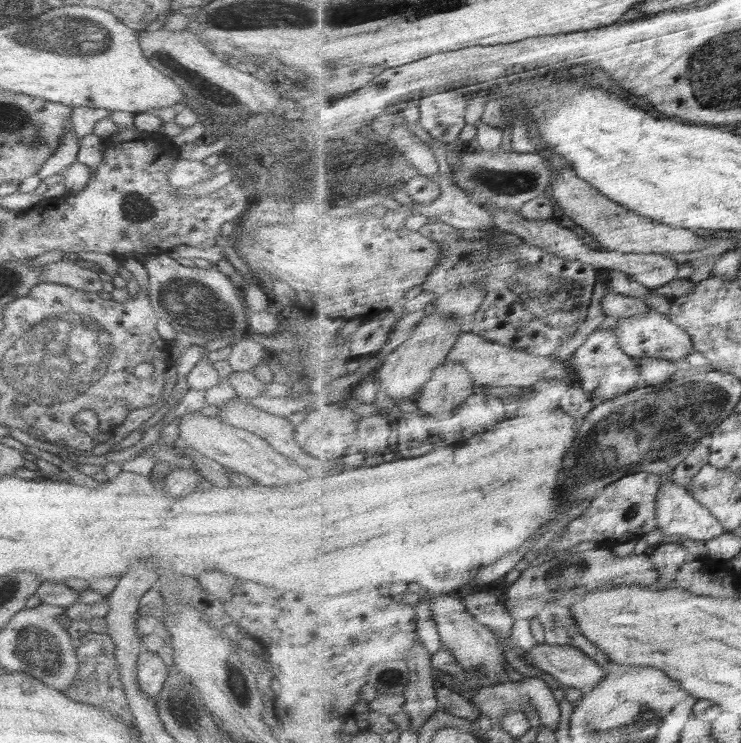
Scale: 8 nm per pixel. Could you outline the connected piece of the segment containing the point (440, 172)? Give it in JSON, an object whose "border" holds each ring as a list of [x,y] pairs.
{"border":[[[423,127],[421,130],[414,132],[414,134],[416,134],[416,136],[419,138],[422,138],[424,142],[428,143],[430,148],[432,148],[432,151],[434,151],[434,156],[436,156],[438,164],[440,164],[440,168],[437,170],[437,178],[440,190],[442,190],[442,196],[440,196],[437,201],[431,202],[430,204],[417,201],[410,213],[419,213],[428,217],[436,216],[438,220],[447,222],[458,229],[473,228],[486,230],[497,227],[491,211],[488,210],[488,208],[484,208],[479,204],[476,204],[469,197],[469,194],[462,187],[457,185],[456,179],[454,178],[454,173],[452,172],[452,167],[448,163],[448,149],[446,148],[446,143],[434,139],[432,134]]]}

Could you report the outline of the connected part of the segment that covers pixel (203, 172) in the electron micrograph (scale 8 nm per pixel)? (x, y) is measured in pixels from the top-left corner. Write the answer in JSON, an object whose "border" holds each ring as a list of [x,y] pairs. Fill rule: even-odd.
{"border":[[[178,157],[168,173],[168,180],[175,188],[190,188],[202,184],[213,177],[213,168],[199,160]]]}

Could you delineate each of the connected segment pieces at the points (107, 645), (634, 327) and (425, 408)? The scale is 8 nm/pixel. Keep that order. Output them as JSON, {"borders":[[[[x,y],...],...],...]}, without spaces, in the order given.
{"borders":[[[[88,631],[80,637],[81,645],[76,649],[80,669],[75,681],[63,690],[63,693],[72,700],[93,704],[102,710],[112,710],[122,717],[126,724],[135,724],[133,714],[119,677],[119,666],[115,659],[115,644],[110,635]]],[[[656,310],[642,317],[616,319],[617,324],[612,329],[621,340],[621,345],[630,356],[640,358],[666,358],[666,360],[682,360],[688,358],[695,351],[692,335],[684,327],[678,326],[668,315],[660,314]]],[[[447,361],[433,374],[433,381],[422,390],[416,404],[424,414],[450,418],[476,392],[473,379],[466,365]]]]}

